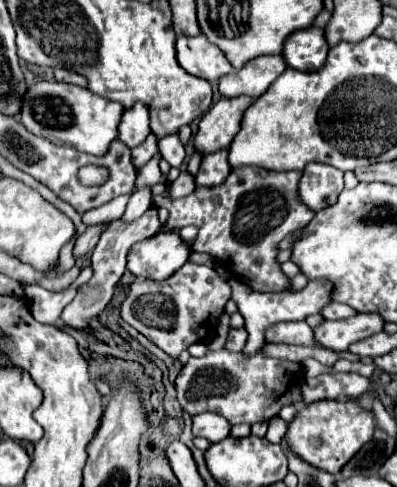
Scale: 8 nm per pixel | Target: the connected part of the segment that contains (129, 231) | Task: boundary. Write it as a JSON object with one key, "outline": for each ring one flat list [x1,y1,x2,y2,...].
{"outline":[[148,209,138,221,134,221,134,223,130,223,130,225,128,225,128,223,122,223,122,219,112,221,112,223,108,225,108,229,102,233,100,243,98,243,96,249,94,249,94,267,92,267,94,275,92,275,92,279,90,279,88,283,84,283,84,285,78,289,76,297,72,299,72,303,66,305,66,309,64,309,64,313,62,313,62,321,64,321,68,327,72,327,72,329,76,329,76,331,80,331,80,333,92,335,92,329,90,329,88,321,90,321,92,317,98,317,98,315,104,311,104,307,110,303,110,299,112,299,112,295,114,295,114,289,116,289,116,283,118,283,120,277,126,273,126,255,128,255,128,249,130,249,134,243,138,243,138,241,142,241,142,239,148,239,148,237,152,237,152,235,156,235,156,233,160,233,160,231,162,231,162,225,160,225,160,221,158,221,158,209]]}

